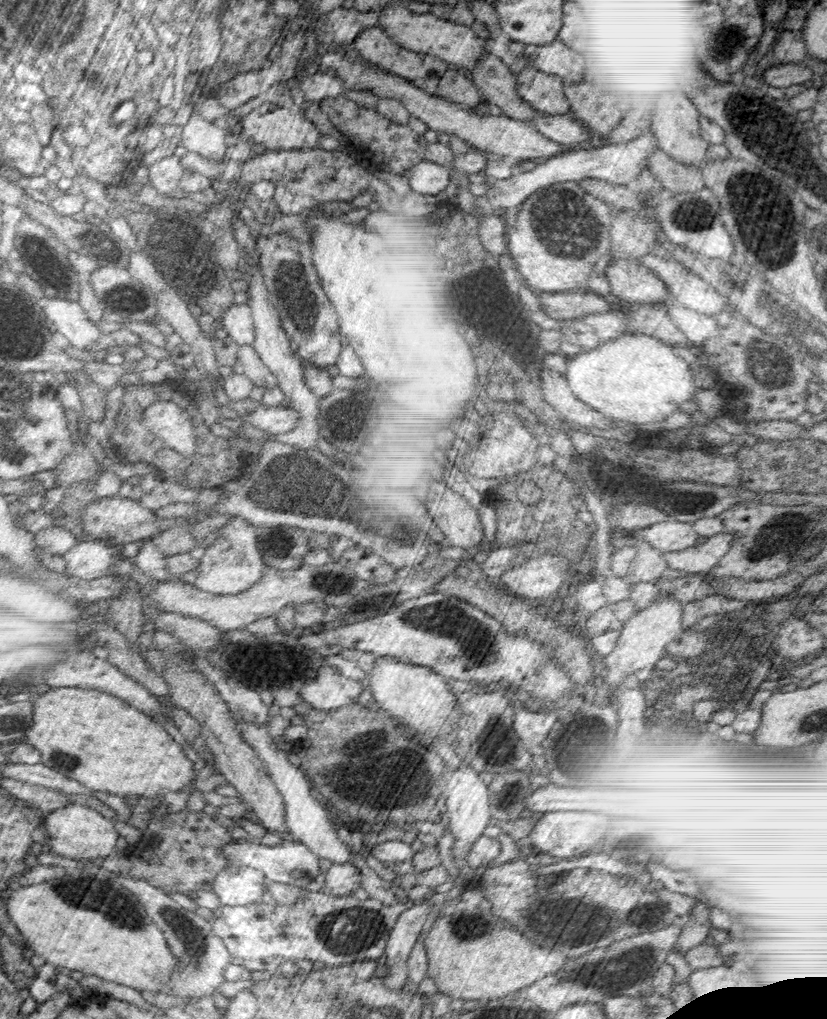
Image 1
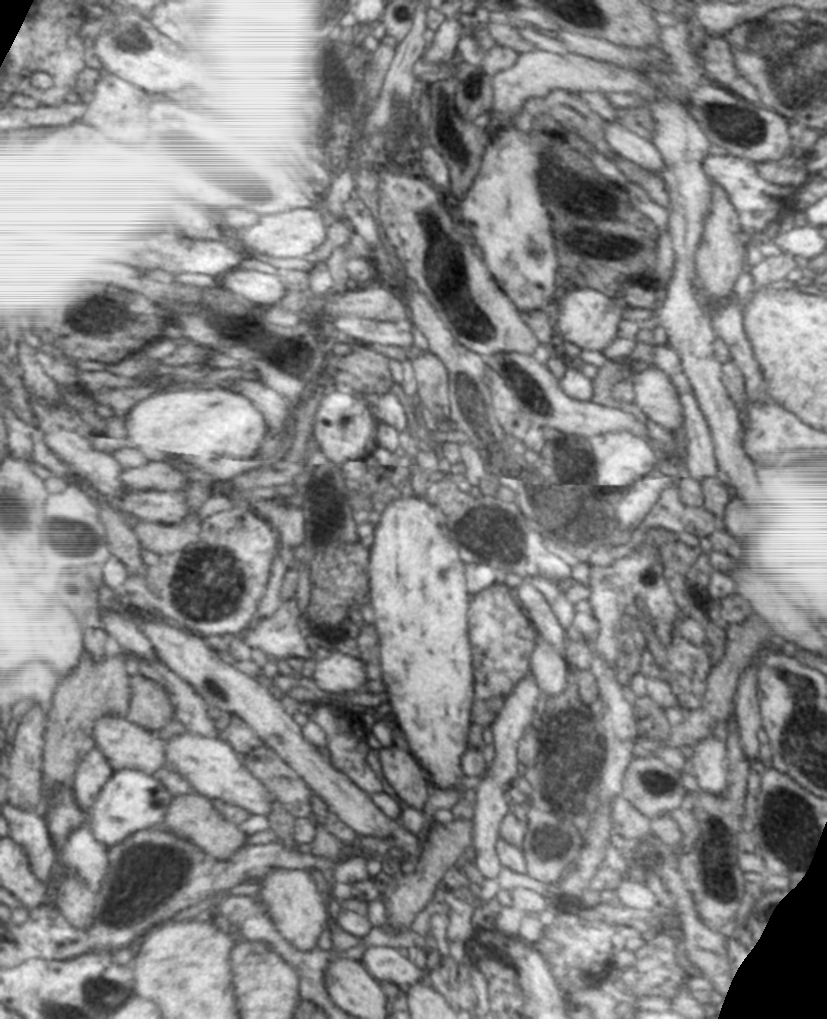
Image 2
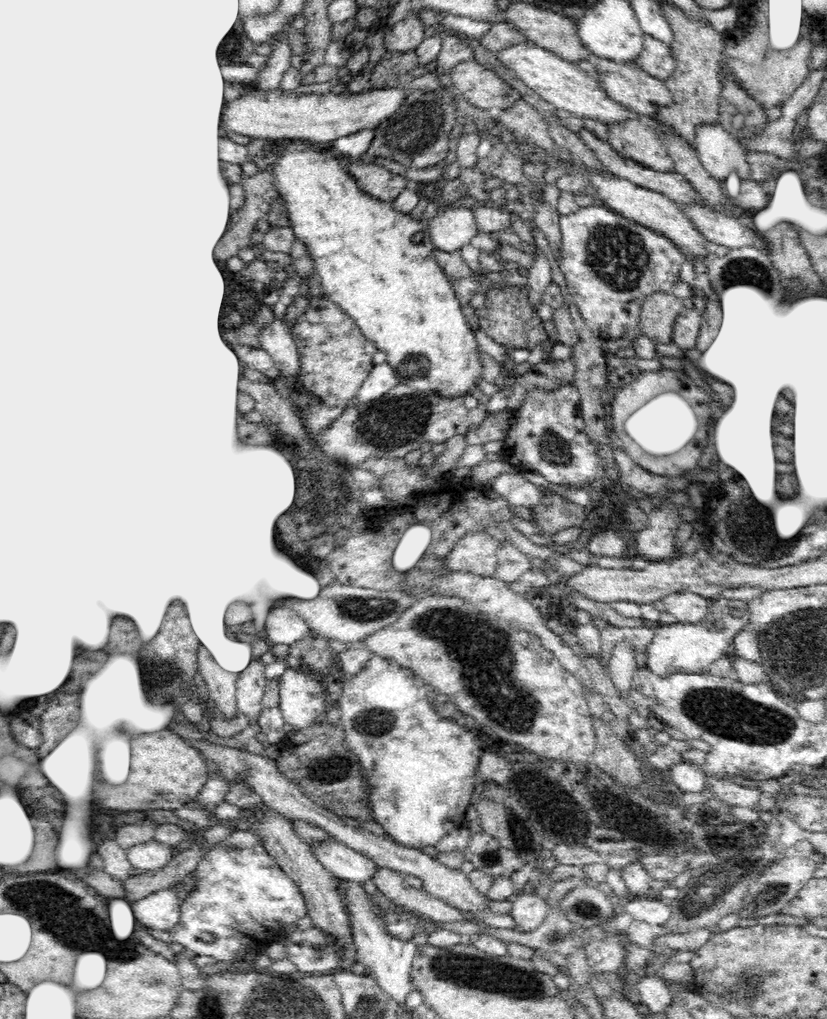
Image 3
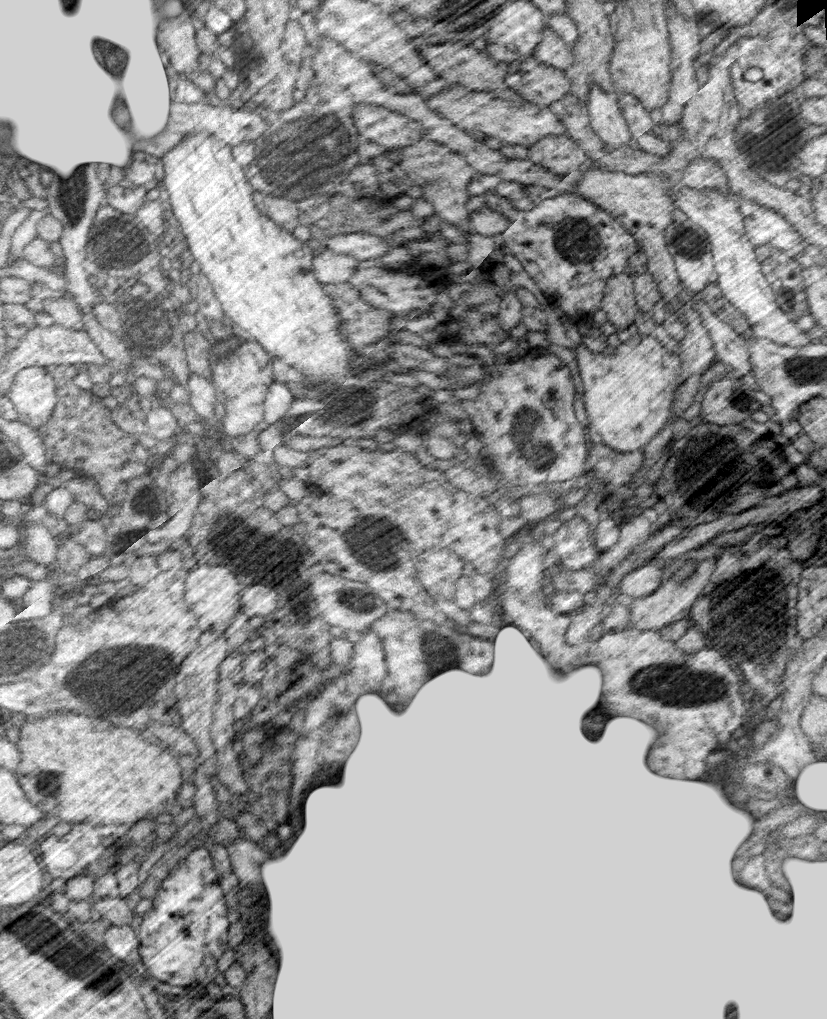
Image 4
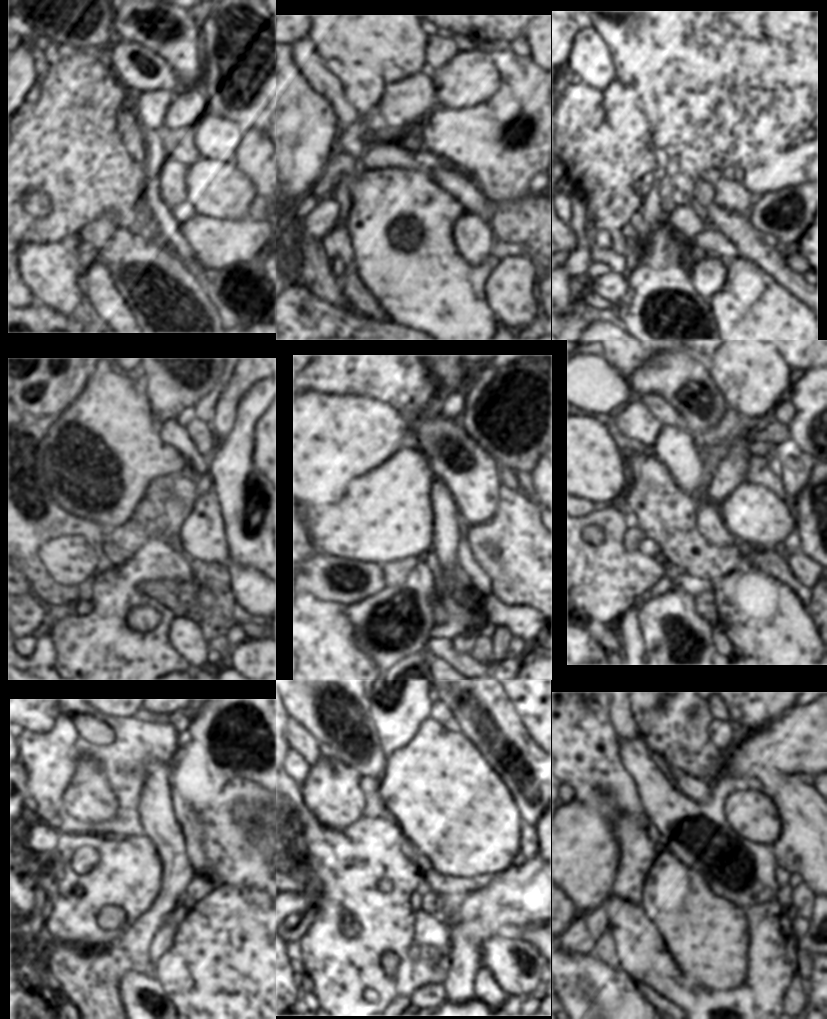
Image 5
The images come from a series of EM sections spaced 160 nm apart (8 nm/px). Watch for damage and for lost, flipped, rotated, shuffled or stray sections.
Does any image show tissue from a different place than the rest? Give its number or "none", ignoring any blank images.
5

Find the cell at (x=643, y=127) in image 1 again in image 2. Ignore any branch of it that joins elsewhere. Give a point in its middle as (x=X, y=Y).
(x=37, y=679)

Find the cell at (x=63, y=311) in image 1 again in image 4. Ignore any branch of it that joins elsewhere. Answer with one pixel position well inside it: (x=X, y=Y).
(x=34, y=393)

